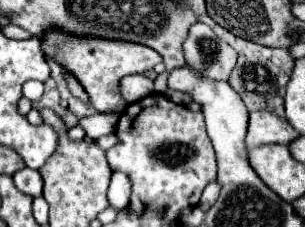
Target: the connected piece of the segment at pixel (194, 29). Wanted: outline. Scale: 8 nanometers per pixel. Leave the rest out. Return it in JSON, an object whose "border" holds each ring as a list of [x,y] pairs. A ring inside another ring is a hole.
{"border":[[[204,23],[190,27],[190,35],[184,41],[184,55],[188,67],[214,81],[228,81],[236,65],[236,51]]]}

